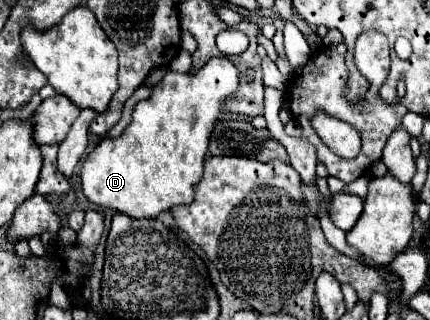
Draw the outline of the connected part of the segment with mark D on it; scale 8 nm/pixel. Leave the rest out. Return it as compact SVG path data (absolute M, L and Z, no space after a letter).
M213 57L199 73L167 71L153 87L153 95L137 105L133 121L121 137L105 137L85 159L81 169L81 183L85 197L101 209L111 209L133 219L155 219L161 211L175 205L189 205L193 201L193 187L203 177L203 161L207 155L209 133L221 115L223 99L233 95L239 85L237 67L225 57Z

